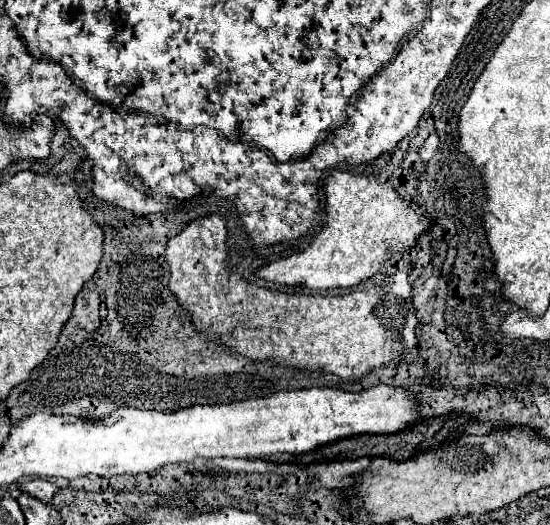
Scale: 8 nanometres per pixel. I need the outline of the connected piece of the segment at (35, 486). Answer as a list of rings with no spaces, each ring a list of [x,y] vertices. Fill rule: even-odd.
[[[31,479],[19,487],[19,493],[27,493],[43,503],[51,503],[55,491],[57,491],[57,485],[51,481],[45,481],[45,479]]]

